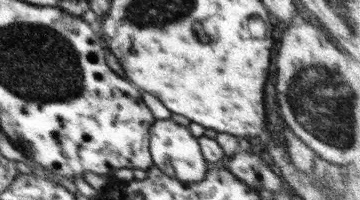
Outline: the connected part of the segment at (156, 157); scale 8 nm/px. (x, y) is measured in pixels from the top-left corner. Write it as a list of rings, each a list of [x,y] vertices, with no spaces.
[[[170,119],[155,120],[151,125],[149,149],[152,155],[154,165],[169,177],[174,177],[184,183],[199,183],[205,179],[207,169],[207,160],[201,155],[197,139],[191,135],[189,127],[179,125]]]

